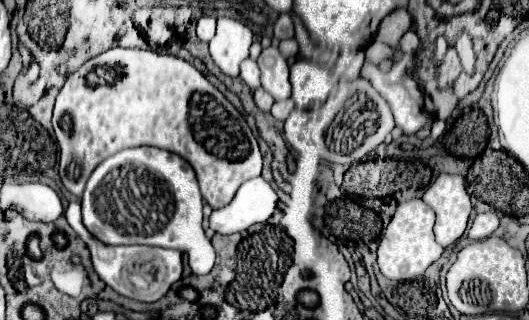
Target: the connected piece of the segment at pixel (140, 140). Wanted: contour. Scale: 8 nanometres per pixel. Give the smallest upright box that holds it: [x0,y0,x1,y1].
[52,47,262,209]

